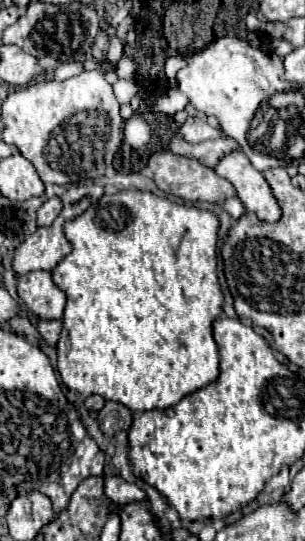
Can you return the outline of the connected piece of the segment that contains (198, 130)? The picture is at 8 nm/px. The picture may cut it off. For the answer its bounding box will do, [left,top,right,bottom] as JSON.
[181,117,225,143]

